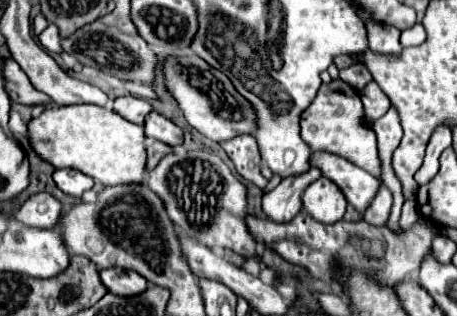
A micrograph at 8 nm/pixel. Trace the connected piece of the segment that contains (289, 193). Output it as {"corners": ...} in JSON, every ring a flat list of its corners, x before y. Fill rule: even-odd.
{"corners":[[311,167,309,173,301,175,301,179,283,179,271,193,263,195,261,209,267,219,275,223,289,223,301,207,301,195,309,183,313,183,321,173]]}

